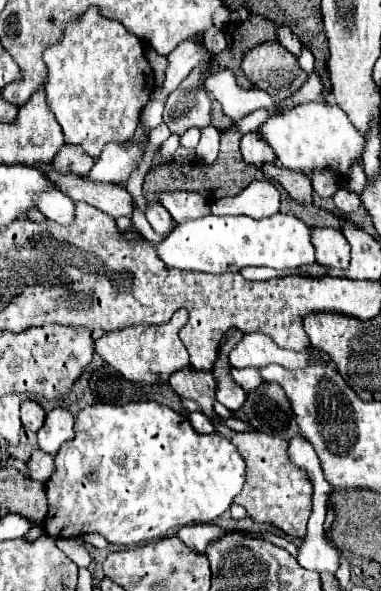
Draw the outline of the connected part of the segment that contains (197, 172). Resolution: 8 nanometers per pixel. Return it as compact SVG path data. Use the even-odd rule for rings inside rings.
M229 128L221 134L221 150L219 150L219 158L205 166L201 162L195 164L187 164L187 166L177 166L177 164L167 164L165 168L157 168L157 172L153 172L153 176L145 176L143 182L143 194L147 200L157 202L155 192L159 190L189 190L189 192L197 192L201 196L205 196L209 202L221 198L221 196L237 196L247 184L251 184L253 180L263 180L263 172L257 166L251 166L243 160L241 152L239 152L239 140L241 140L241 132L237 128Z

